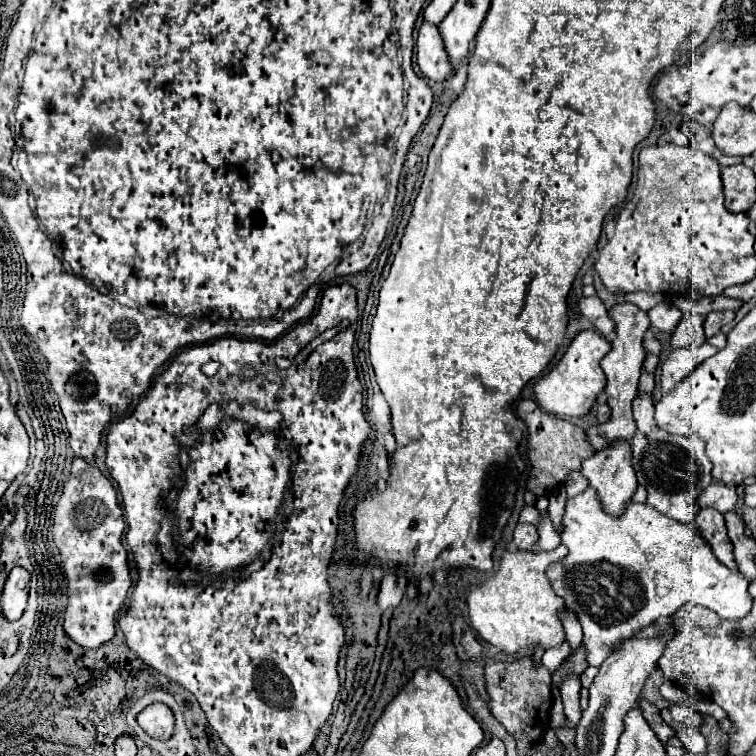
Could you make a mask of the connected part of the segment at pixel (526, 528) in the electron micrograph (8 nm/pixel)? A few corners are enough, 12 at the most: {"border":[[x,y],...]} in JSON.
{"border":[[519,522],[513,544],[519,550],[537,550],[537,530]]}

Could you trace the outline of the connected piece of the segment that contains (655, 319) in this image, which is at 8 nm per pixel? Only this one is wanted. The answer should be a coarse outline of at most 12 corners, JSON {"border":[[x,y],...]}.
{"border":[[671,302],[653,306],[649,322],[659,332],[673,332],[681,310]]}

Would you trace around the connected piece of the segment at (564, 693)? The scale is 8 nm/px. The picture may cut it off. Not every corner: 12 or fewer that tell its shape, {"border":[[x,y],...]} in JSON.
{"border":[[569,676],[559,686],[571,724],[579,722],[581,682]]}

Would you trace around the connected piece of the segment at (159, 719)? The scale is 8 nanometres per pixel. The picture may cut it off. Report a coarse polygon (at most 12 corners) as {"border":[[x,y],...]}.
{"border":[[163,702],[139,714],[139,726],[157,740],[169,740],[175,714]]}

